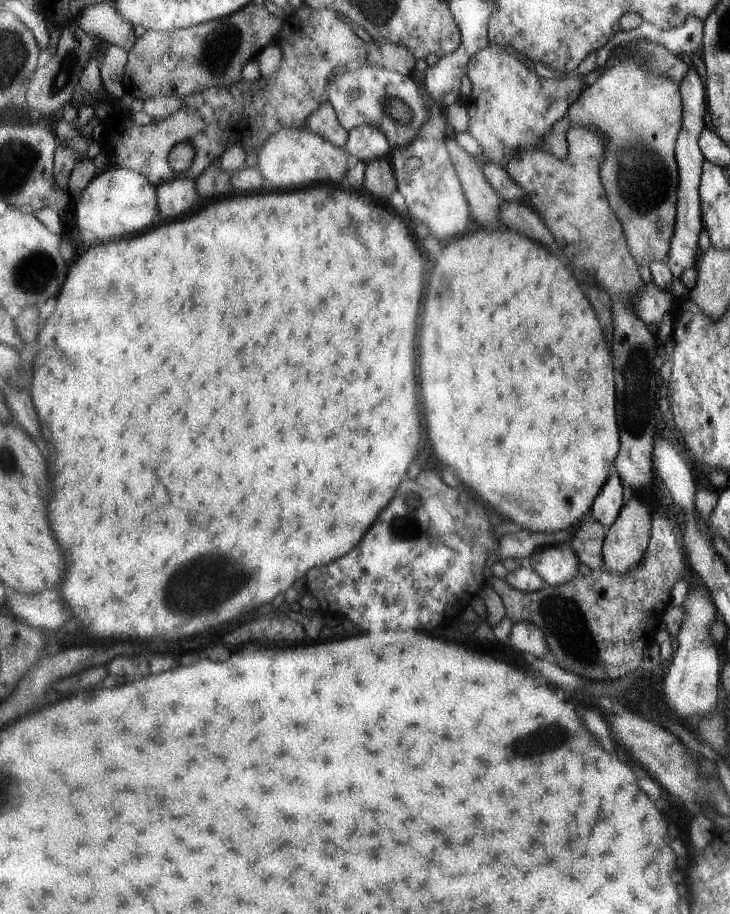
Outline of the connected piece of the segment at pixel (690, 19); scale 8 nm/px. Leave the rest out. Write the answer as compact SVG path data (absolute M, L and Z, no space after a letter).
M689 12L685 22L675 30L661 30L653 22L643 22L641 26L637 26L635 30L629 30L629 32L621 30L619 34L613 36L613 40L607 42L607 46L589 54L585 58L585 62L575 70L575 74L585 74L587 76L591 70L603 68L607 64L607 58L609 58L611 50L615 50L621 44L629 44L637 38L651 38L651 40L657 40L661 44L667 44L671 50L675 50L675 54L685 52L685 54L691 56L691 52L701 52L701 48L705 44L705 24L707 24L705 18Z

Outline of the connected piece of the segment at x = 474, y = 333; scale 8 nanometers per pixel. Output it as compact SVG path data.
M479 228L471 234L457 236L455 240L451 238L451 244L437 256L425 296L425 318L421 324L421 382L429 436L435 444L439 460L449 466L449 476L459 476L487 504L491 504L503 516L515 520L515 524L521 528L535 532L557 532L567 530L573 524L581 526L579 522L589 518L593 502L601 492L605 492L609 474L613 474L613 464L621 450L621 434L617 424L617 384L613 372L611 346L593 304L583 294L573 270L569 272L565 260L557 258L555 254L547 256L543 244L511 228Z

